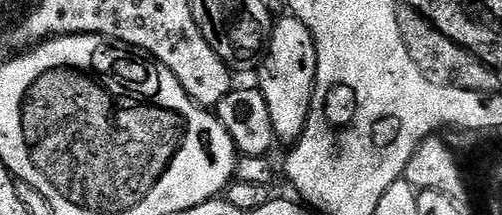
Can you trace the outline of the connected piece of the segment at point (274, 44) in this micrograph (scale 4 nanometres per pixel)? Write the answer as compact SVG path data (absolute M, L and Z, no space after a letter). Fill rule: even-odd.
M286 17L271 28L271 38L267 41L265 54L258 64L259 92L265 97L265 105L269 105L269 117L273 120L275 138L280 144L294 145L301 137L307 124L311 98L315 92L317 77L317 49L315 38L305 29L300 19Z

